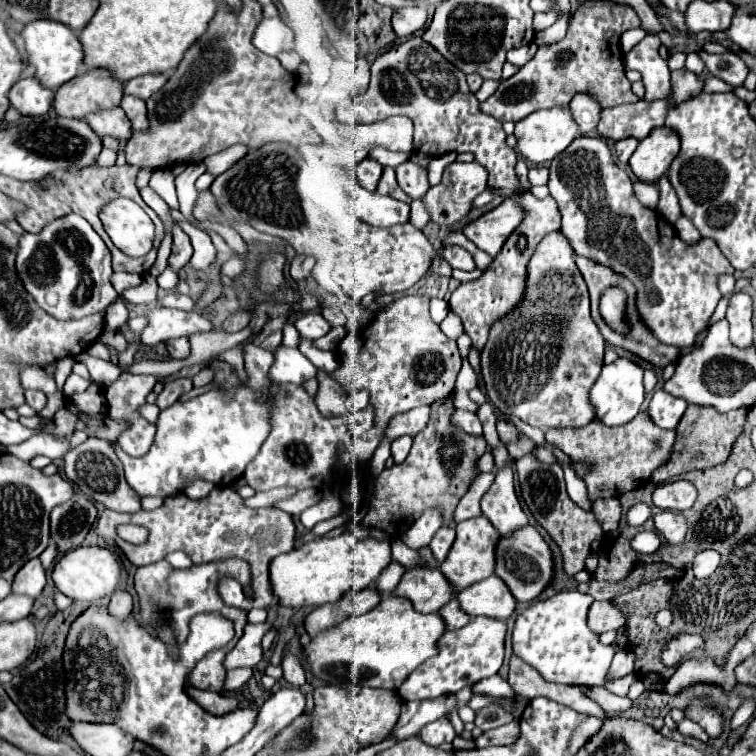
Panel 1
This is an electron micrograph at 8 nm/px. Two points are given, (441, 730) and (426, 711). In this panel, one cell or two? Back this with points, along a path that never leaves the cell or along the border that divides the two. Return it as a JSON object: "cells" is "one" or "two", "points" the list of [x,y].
{"cells":"two","points":[[418,735],[419,732],[424,728],[424,725],[440,720],[442,717],[447,717]]}

